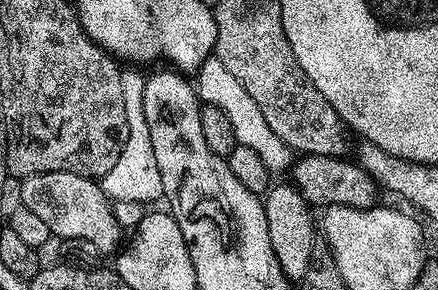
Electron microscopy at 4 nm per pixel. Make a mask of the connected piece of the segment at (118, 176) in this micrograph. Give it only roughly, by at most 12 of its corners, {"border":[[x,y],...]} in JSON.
{"border":[[123,72],[127,141],[101,177],[108,200],[163,196],[143,76]]}

